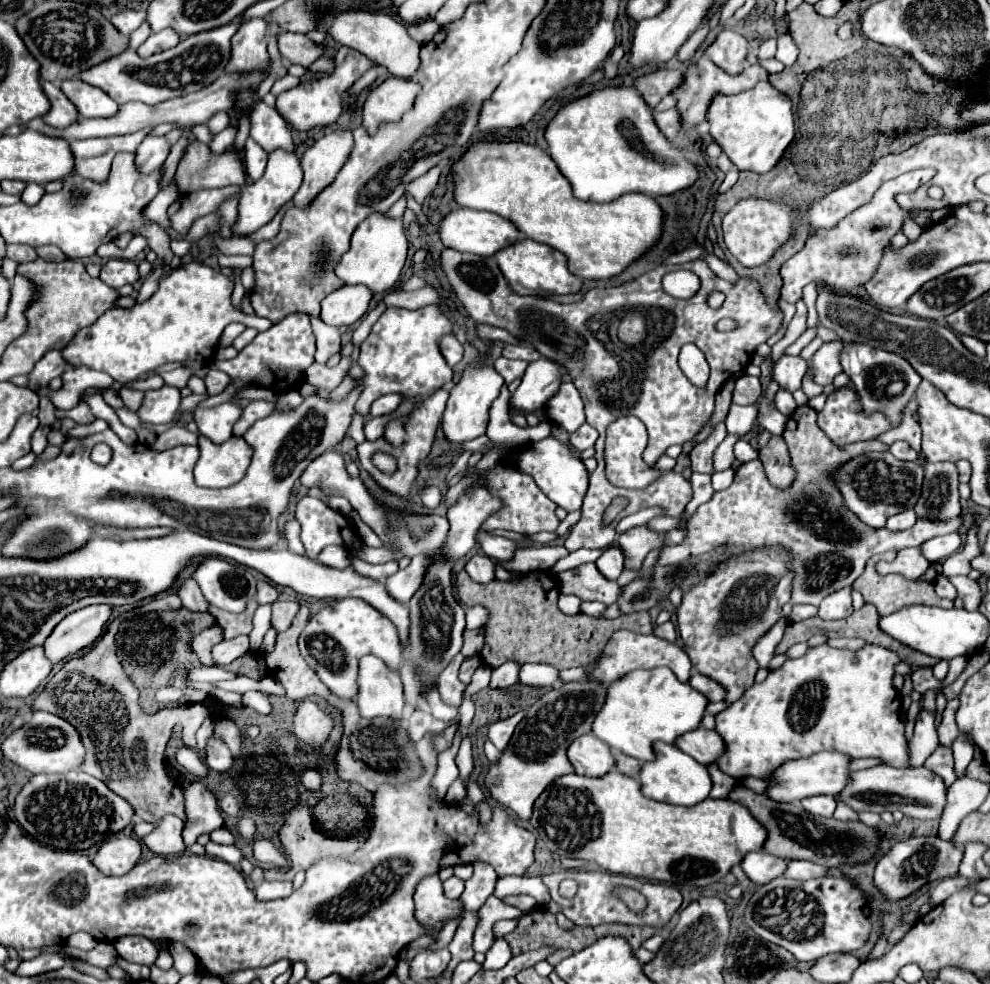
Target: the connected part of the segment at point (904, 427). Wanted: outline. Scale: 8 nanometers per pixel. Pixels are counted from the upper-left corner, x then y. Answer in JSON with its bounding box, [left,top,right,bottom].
[878,398,920,451]

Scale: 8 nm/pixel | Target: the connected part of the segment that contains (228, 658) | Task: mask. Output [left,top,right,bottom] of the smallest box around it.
[212,635,250,665]

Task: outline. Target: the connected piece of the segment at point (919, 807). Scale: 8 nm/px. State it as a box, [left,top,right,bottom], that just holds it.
[834,765,946,819]

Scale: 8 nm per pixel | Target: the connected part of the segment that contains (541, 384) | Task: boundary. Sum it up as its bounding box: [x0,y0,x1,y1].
[510,357,568,411]

